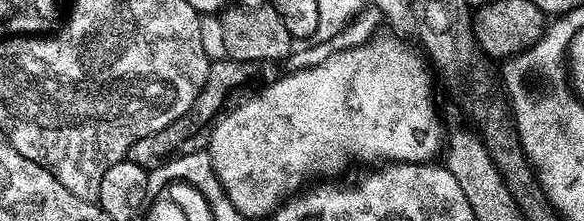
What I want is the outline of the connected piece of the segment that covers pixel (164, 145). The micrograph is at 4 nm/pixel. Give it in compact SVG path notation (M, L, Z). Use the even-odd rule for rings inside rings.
M225 61L213 62L207 75L207 82L199 93L193 107L180 119L168 123L168 127L156 131L148 138L136 139L132 143L128 160L136 163L144 171L158 169L167 165L172 159L180 159L184 155L203 152L210 144L210 136L216 123L225 117L235 105L247 95L253 94L263 85L271 85L280 76L279 66L273 61Z

